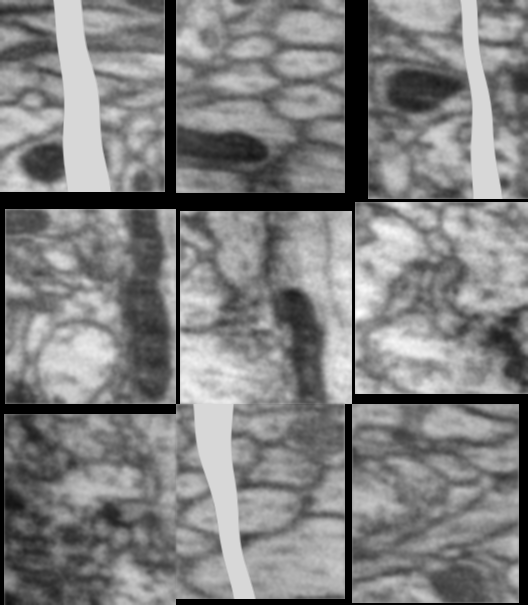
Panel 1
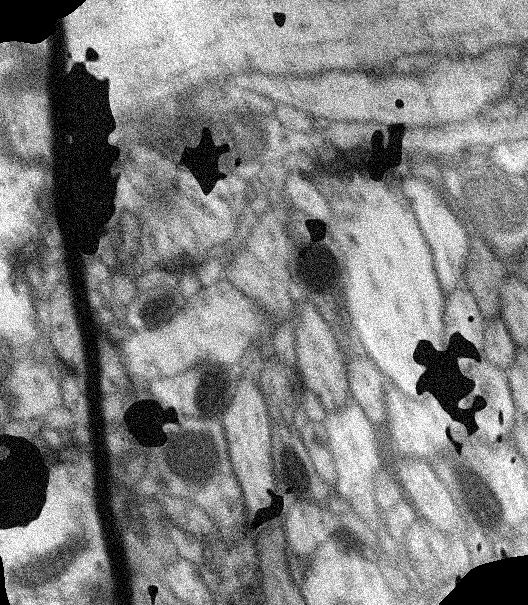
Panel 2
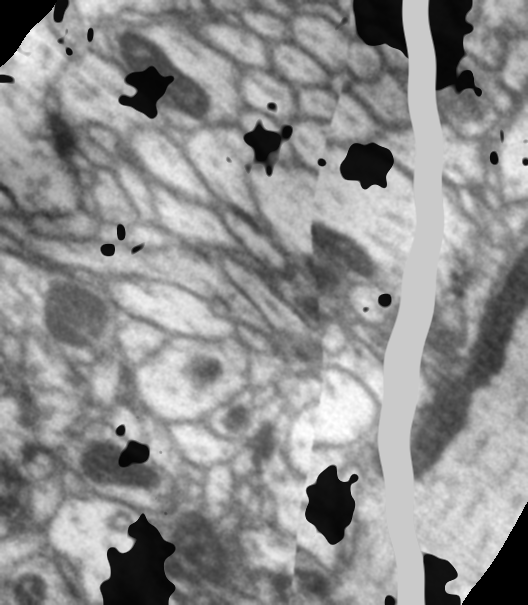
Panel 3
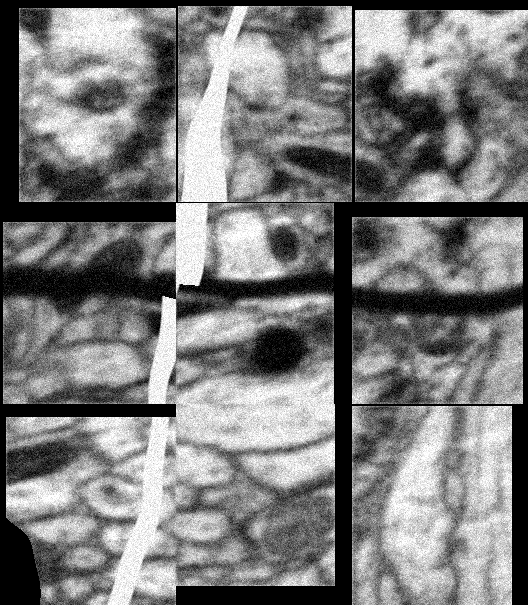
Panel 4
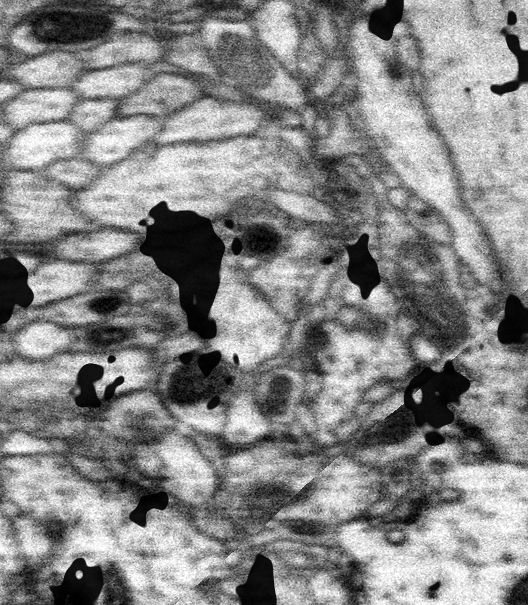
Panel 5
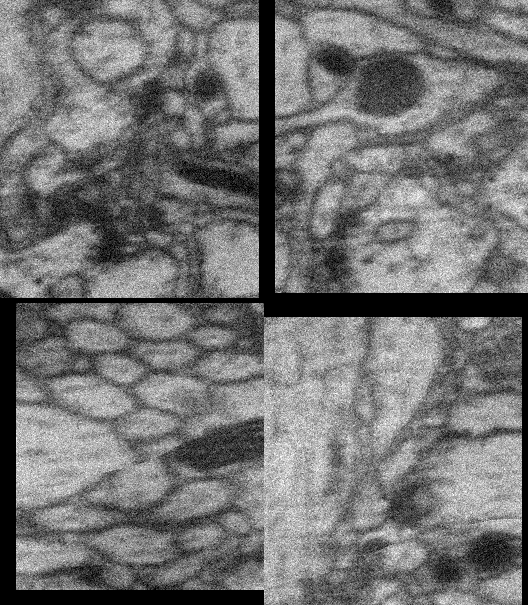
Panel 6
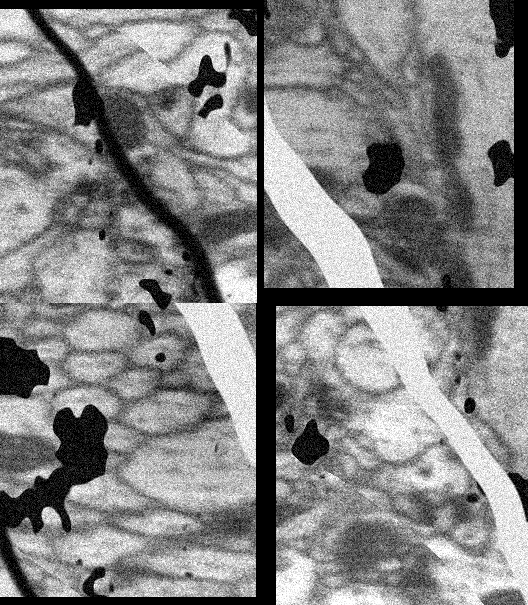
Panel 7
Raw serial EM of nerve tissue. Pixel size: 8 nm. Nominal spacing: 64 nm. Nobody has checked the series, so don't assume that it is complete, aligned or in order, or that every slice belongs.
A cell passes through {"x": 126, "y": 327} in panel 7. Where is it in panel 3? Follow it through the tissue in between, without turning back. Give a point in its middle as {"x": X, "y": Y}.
{"x": 318, "y": 36}

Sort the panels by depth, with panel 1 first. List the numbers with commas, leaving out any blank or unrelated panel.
1, 3, 7, 6, 4, 2, 5

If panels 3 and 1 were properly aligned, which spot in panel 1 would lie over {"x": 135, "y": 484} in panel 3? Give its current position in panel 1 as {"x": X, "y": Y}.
{"x": 453, "y": 92}

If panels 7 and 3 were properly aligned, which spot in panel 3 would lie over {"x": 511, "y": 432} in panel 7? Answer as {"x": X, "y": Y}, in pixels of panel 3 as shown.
{"x": 374, "y": 541}

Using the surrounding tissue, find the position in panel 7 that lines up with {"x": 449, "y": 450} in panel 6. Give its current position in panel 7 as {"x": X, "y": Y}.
{"x": 335, "y": 105}

